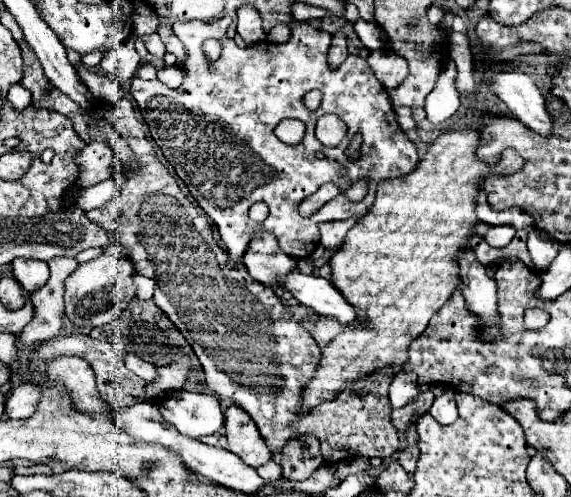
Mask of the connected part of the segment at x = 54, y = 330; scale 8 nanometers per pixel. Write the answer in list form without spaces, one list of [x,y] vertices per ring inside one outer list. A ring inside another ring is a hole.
[[[54,258],[50,262],[52,276],[30,296],[36,314],[20,334],[20,340],[26,346],[38,346],[36,342],[58,336],[62,328],[60,314],[64,314],[64,280],[70,276],[70,272],[78,268],[78,262],[74,258]]]

